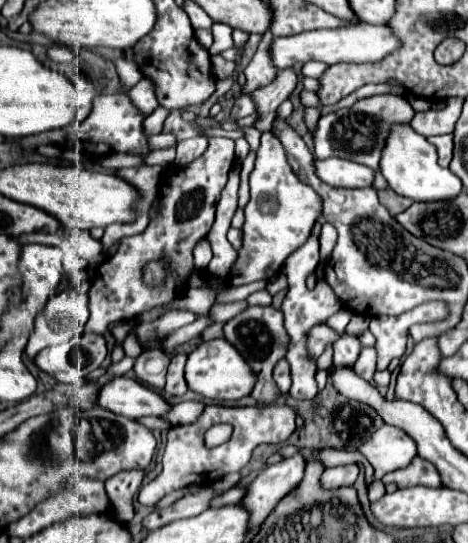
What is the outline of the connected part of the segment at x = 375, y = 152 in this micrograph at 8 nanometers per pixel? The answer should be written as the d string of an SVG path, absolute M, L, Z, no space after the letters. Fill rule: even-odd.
M376 95L376 97L360 99L352 107L344 107L344 109L338 109L338 111L332 111L332 113L320 117L320 121L312 133L314 155L318 159L342 157L342 159L362 163L370 169L378 169L380 153L386 145L386 137L390 133L392 123L408 123L412 117L414 117L414 109L410 107L410 103L404 97Z

